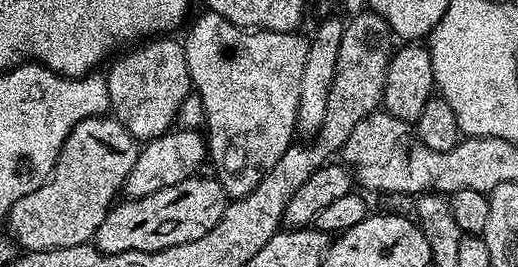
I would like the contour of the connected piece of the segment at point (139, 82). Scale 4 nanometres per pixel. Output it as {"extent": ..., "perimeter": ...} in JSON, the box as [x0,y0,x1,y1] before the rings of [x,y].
{"extent":[105,36,193,143],"perimeter":[[[152,36],[118,57],[105,70],[113,117],[140,143],[149,142],[176,125],[178,109],[193,91],[182,41],[175,36]]]}

